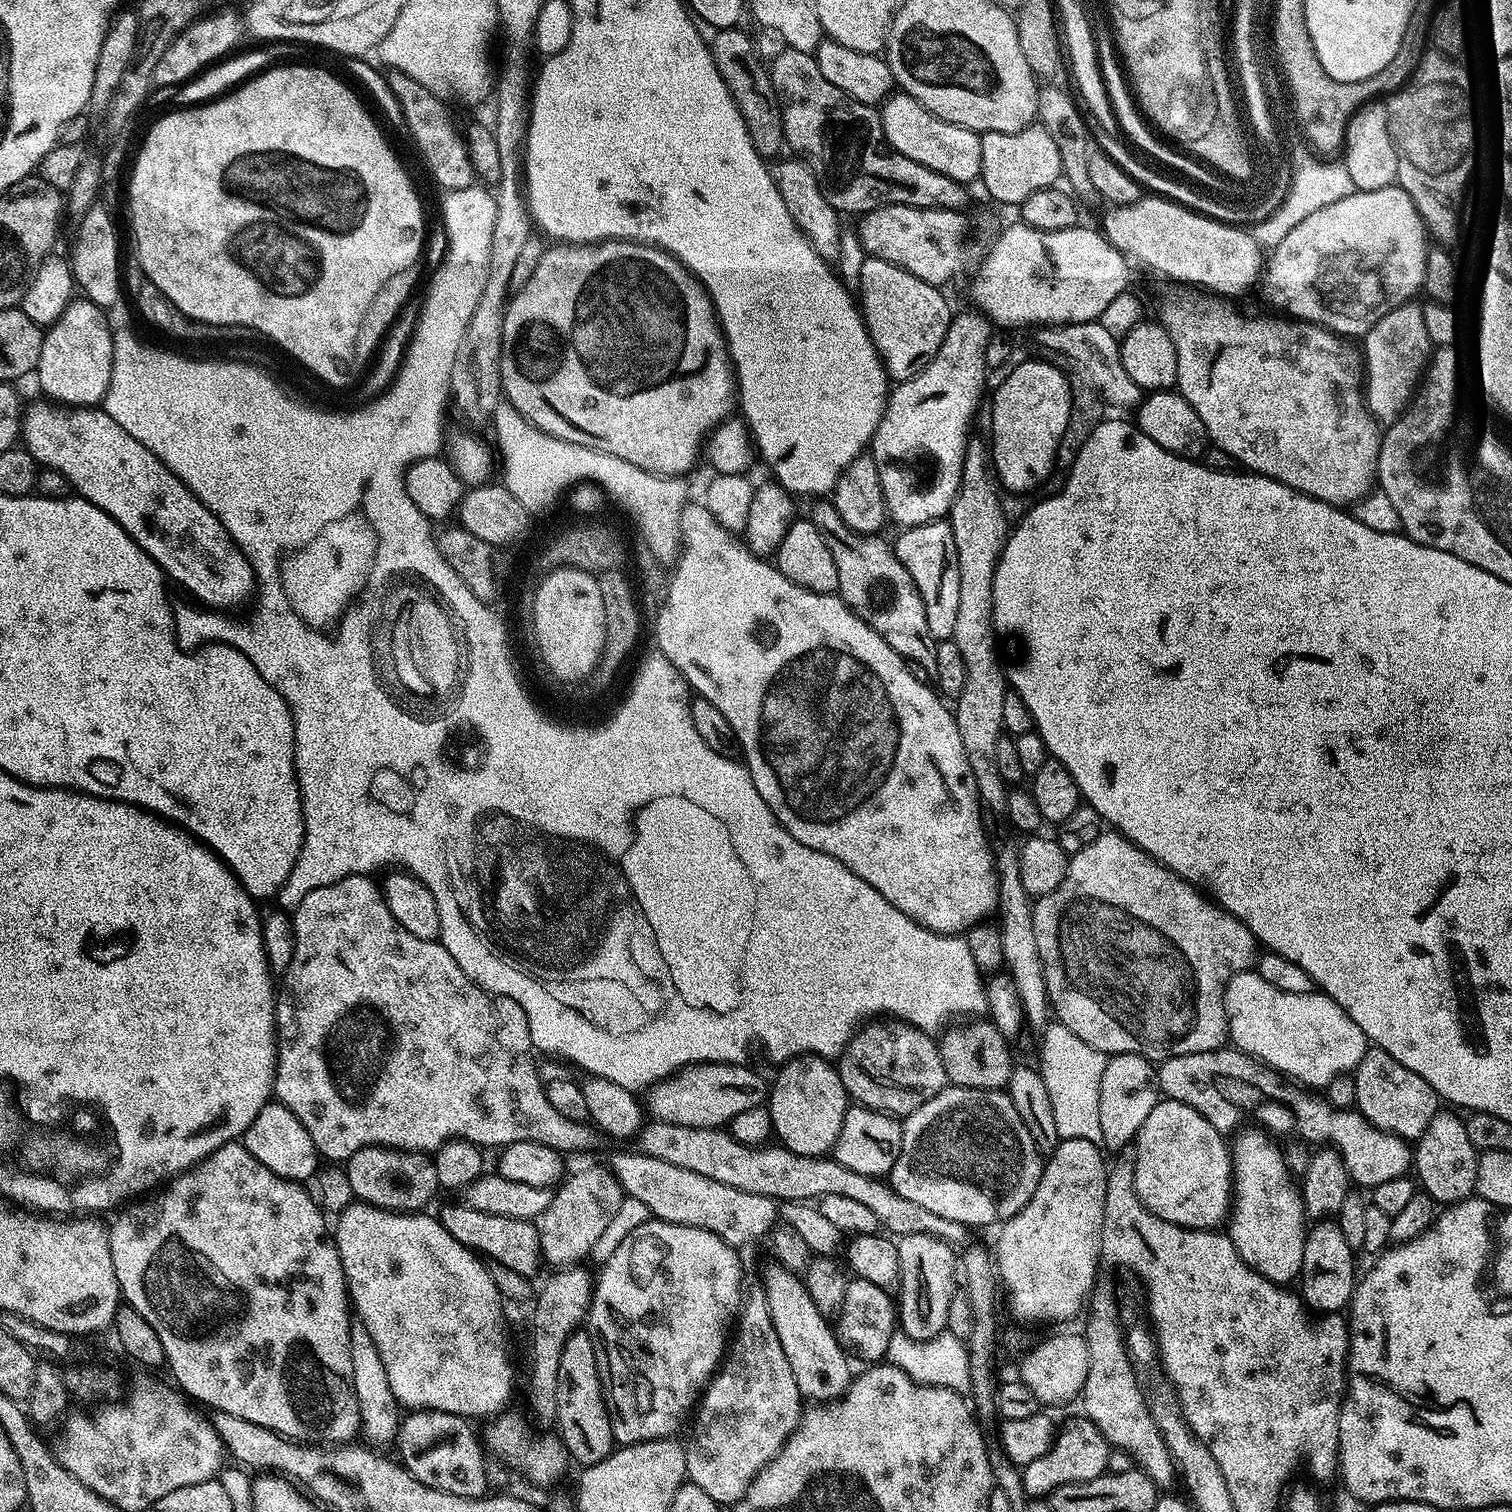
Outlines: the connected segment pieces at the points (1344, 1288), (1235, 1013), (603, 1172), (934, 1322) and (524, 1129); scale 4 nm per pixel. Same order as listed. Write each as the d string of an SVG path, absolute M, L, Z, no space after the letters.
M1330 1220L1319 1221L1309 1229L1305 1235L1298 1282L1302 1284L1301 1299L1311 1311L1316 1310L1318 1314L1336 1314L1351 1303L1358 1283L1357 1273L1354 1274L1354 1256L1353 1248L1342 1236L1337 1223Z
M1255 970L1239 972L1224 988L1228 1040L1237 1052L1259 1060L1265 1068L1308 1090L1327 1089L1334 1078L1349 1075L1370 1047L1358 1022L1325 992L1286 994L1270 986Z
M592 1166L571 1174L553 1193L550 1206L534 1223L538 1230L541 1259L553 1269L575 1267L582 1258L587 1259L598 1237L614 1218L623 1200L623 1188L611 1169Z
M910 1234L896 1240L898 1250L898 1328L914 1340L928 1340L947 1329L950 1298L958 1290L958 1252L953 1245L926 1234Z
M367 875L347 876L330 886L318 886L318 890L310 890L310 894L306 894L306 898L302 898L302 902L291 913L291 918L292 929L294 930L294 958L290 958L290 966L285 970L282 977L284 985L281 988L279 985L276 997L276 1082L274 1096L279 1103L286 1106L286 1110L290 1110L290 1114L294 1114L294 1118L298 1118L298 1122L302 1122L302 1126L306 1126L306 1134L310 1134L310 1138L314 1138L316 1151L320 1153L325 1161L339 1160L339 1162L345 1162L351 1158L355 1151L362 1150L363 1147L384 1147L396 1149L400 1152L435 1154L443 1144L451 1140L465 1140L484 1150L489 1150L488 1148L499 1150L504 1145L513 1144L514 1142L538 1142L550 1146L554 1151L561 1154L580 1152L591 1144L593 1129L587 1123L576 1123L571 1121L570 1118L564 1117L552 1105L546 1091L545 1081L540 1081L540 1076L536 1073L535 1058L537 1059L537 1057L534 1055L532 1039L530 1038L530 1026L526 1022L526 1014L522 1010L522 1006L518 1006L518 1002L514 1002L505 996L491 996L489 993L482 991L473 980L466 978L466 974L462 974L462 966L458 966L458 962L454 962L454 958L450 958L450 950L446 950L443 944L436 940L418 938L418 934L410 934L410 930L406 930L406 926L402 926L402 922L398 922L398 918L394 918L394 914L390 914L390 906L386 906L384 893L377 881L375 884L372 878Z

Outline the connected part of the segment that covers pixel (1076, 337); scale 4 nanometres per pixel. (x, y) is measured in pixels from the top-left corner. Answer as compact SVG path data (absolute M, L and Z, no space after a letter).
M1099 321L1086 323L1069 323L1045 325L1036 331L1036 340L1044 348L1066 356L1079 369L1077 375L1087 381L1095 389L1105 405L1116 408L1137 407L1142 399L1142 390L1130 378L1126 368L1122 366L1119 341Z

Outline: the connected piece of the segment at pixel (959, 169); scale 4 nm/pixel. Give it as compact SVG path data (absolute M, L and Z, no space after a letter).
M900 90L889 95L883 101L879 109L880 125L884 128L884 139L888 141L894 152L934 170L938 174L946 174L946 178L957 180L962 185L971 185L970 182L979 177L980 174L980 137L968 128L963 128L957 124L951 124L945 120L940 120L933 112L928 112L920 105L918 100L909 96L907 92Z

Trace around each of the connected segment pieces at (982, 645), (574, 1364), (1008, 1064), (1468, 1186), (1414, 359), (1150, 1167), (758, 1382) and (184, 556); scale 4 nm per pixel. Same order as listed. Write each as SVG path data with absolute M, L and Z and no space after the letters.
M976 438L969 439L964 447L964 469L960 478L958 492L952 503L952 511L946 519L952 528L954 550L958 554L958 618L954 621L954 634L951 640L958 646L962 659L966 661L966 686L960 697L954 702L954 715L958 734L962 734L962 746L966 749L966 762L970 762L970 770L974 770L974 782L980 795L981 805L992 812L1007 813L1009 785L1005 784L1002 773L998 770L994 758L998 758L998 742L1005 735L1002 722L1004 709L1004 694L1006 691L1006 672L996 661L996 648L998 652L998 637L996 629L992 626L992 583L994 570L1000 560L1000 552L1004 548L1004 541L1008 539L1010 520L1004 517L1004 508L1000 505L1000 496L996 493L997 485L992 485L993 477L990 475L990 452L984 444Z
M584 1330L570 1333L562 1346L561 1361L558 1362L557 1418L559 1431L564 1431L562 1443L575 1459L577 1456L583 1462L592 1462L601 1455L600 1432L611 1433L612 1427L608 1421L606 1393L600 1386L600 1375L596 1369L592 1337Z
M968 1022L965 1024L968 1024L965 1028L953 1027L950 1030L953 1032L946 1036L941 1035L938 1040L949 1081L957 1088L1007 1089L1008 1080L1012 1077L1014 1067L1012 1052L1008 1049L1009 1037L1001 1034L991 1022Z
M1441 1110L1430 1122L1430 1126L1414 1144L1414 1176L1419 1187L1427 1192L1437 1205L1451 1206L1469 1199L1476 1190L1478 1153L1461 1117Z
M1404 302L1399 306L1389 307L1385 311L1388 313L1384 317L1381 315L1362 336L1362 364L1363 367L1364 364L1368 367L1368 389L1367 386L1363 389L1362 400L1372 419L1384 426L1393 424L1408 407L1425 371L1426 355L1430 350L1421 313L1410 305L1411 303Z
M1167 1098L1161 1099L1160 1103L1154 1106L1154 1110L1150 1110L1150 1114L1146 1114L1146 1122L1142 1122L1142 1126L1136 1131L1134 1147L1136 1150L1136 1169L1134 1170L1134 1186L1138 1198L1151 1210L1155 1216L1162 1218L1166 1222L1174 1222L1183 1228L1203 1228L1205 1230L1216 1230L1221 1227L1220 1223L1227 1221L1230 1216L1230 1205L1234 1200L1234 1160L1230 1155L1230 1148L1224 1145L1225 1137L1214 1126L1210 1126L1210 1122L1202 1114L1198 1114L1198 1110L1194 1110L1190 1106L1186 1106L1177 1100Z
M758 1286L743 1293L742 1303L734 1321L734 1331L730 1336L723 1359L713 1377L708 1381L694 1412L696 1425L692 1428L692 1441L686 1444L687 1479L702 1486L714 1502L722 1506L736 1506L749 1494L753 1480L776 1456L783 1451L797 1425L802 1420L800 1414L802 1397L798 1382L794 1382L794 1370L786 1362L782 1342L778 1342L778 1330L770 1318L765 1289Z
M43 403L34 405L29 412L27 409L22 416L22 440L37 465L66 474L73 489L83 499L110 514L110 518L114 518L114 522L118 522L118 526L122 526L122 530L126 530L126 534L130 534L130 538L154 558L165 577L169 581L177 580L190 595L201 600L201 605L212 610L228 610L224 608L236 608L243 600L251 596L253 599L252 563L245 560L235 543L230 542L228 531L220 527L220 519L154 453L146 450L138 438L130 438L130 434L126 434L126 430L122 430L103 407L69 410Z

